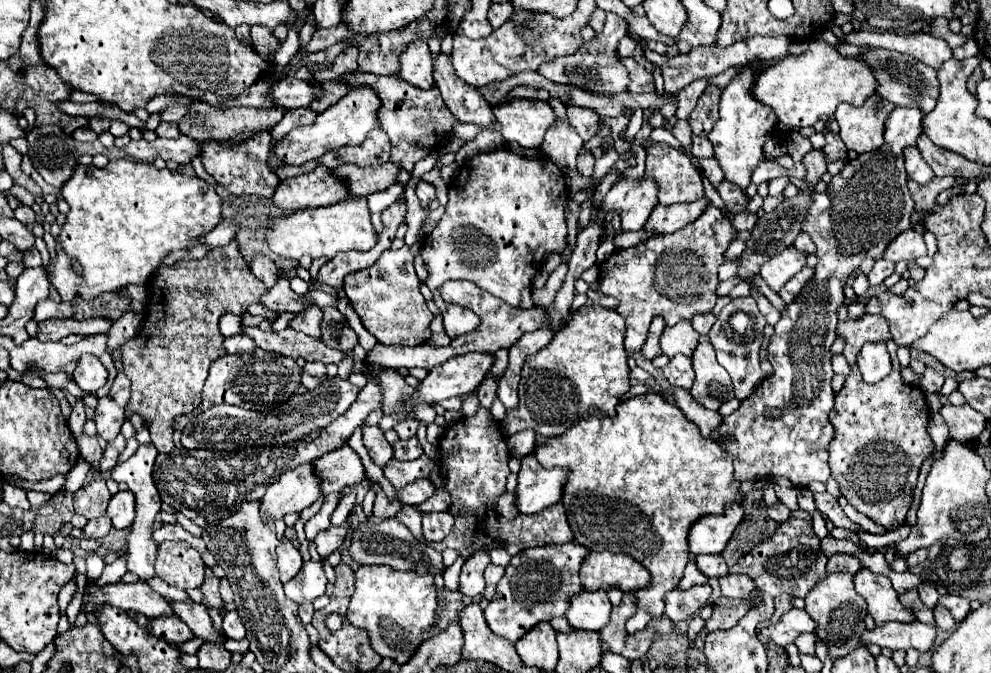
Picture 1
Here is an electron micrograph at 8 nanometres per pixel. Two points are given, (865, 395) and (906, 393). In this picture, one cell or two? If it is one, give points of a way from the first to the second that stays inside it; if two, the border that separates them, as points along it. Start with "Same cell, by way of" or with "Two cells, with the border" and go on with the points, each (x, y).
Same cell, by way of (906, 394)

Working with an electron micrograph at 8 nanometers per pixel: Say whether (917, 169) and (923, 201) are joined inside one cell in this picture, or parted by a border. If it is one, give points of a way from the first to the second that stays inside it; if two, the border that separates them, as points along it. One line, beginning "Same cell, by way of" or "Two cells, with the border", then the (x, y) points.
Two cells, with the border (908, 179), (914, 180), (919, 184), (928, 184), (935, 177)

